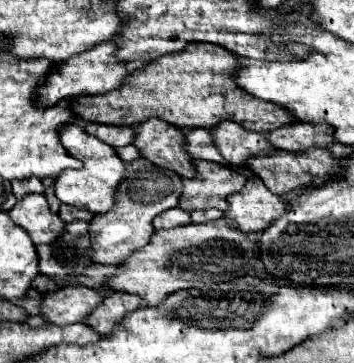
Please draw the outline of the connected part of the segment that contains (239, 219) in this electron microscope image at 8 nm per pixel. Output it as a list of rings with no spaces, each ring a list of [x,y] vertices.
[[[251,177],[245,187],[239,193],[229,195],[227,201],[229,211],[225,213],[225,219],[245,233],[269,227],[275,219],[285,215],[285,209],[289,209],[279,195],[269,193],[259,177]]]

